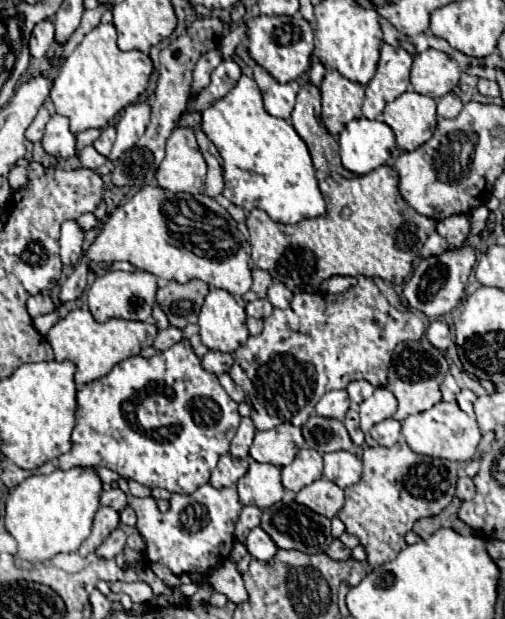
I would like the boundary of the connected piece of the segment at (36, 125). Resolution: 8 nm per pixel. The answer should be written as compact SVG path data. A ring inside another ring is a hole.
M41 107L41 109L39 109L39 113L37 113L37 117L33 119L33 123L31 123L31 125L29 125L29 129L27 129L27 139L29 139L31 143L41 141L47 119L49 119L49 111L47 111L45 107Z

